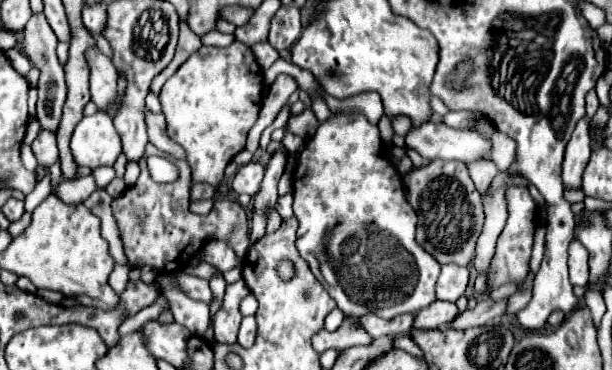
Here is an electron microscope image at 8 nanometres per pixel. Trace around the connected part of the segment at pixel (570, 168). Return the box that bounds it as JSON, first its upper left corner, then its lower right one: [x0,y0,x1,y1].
[561,119,591,189]

